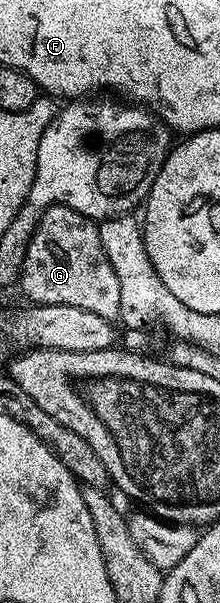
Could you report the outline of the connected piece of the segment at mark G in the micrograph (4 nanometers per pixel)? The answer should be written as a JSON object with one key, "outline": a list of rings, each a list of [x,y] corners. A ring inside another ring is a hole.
{"outline":[[[52,204],[46,208],[37,224],[35,234],[27,246],[27,258],[21,271],[19,288],[25,291],[26,301],[34,305],[62,304],[63,306],[79,306],[79,310],[91,310],[91,314],[99,314],[99,318],[116,321],[121,315],[119,310],[119,278],[115,278],[115,270],[103,250],[103,242],[99,238],[99,227],[83,214],[71,210],[66,204]]]}

